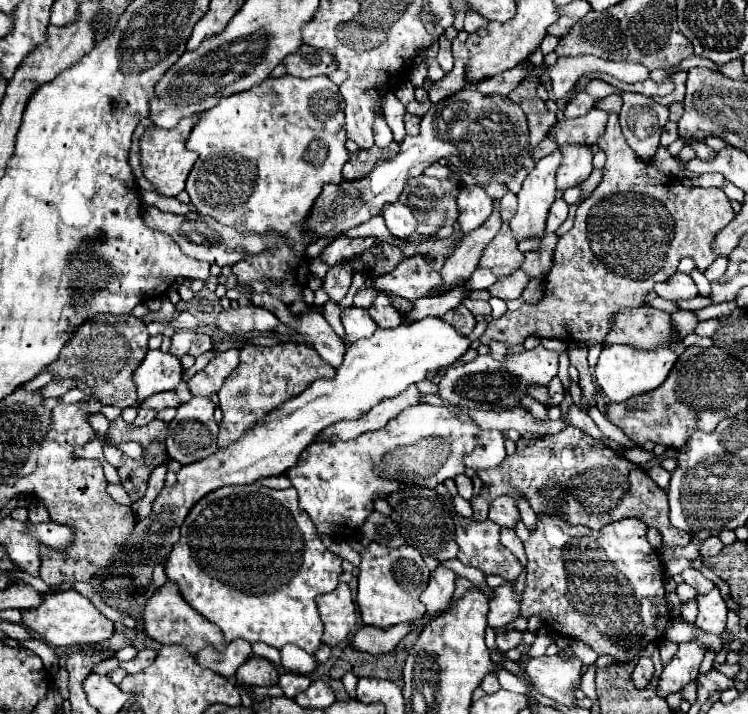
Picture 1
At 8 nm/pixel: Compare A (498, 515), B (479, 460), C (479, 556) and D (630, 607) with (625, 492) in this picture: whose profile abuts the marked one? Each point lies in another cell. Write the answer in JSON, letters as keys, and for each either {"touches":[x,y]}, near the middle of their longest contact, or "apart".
{"A":{"touches":[496,498]},"B":{"touches":[494,466]},"C":{"touches":[480,520]},"D":{"touches":[588,526]}}

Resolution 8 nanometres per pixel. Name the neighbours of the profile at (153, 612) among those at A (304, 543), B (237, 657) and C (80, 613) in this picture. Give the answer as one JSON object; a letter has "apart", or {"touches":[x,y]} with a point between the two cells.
{"A":{"touches":[196,610]},"B":{"touches":[213,646]},"C":"apart"}

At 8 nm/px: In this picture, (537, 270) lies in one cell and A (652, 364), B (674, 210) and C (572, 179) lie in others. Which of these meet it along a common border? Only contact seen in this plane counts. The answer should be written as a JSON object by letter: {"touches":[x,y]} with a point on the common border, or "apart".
{"A":"apart","B":{"touches":[552,258]},"C":"apart"}

